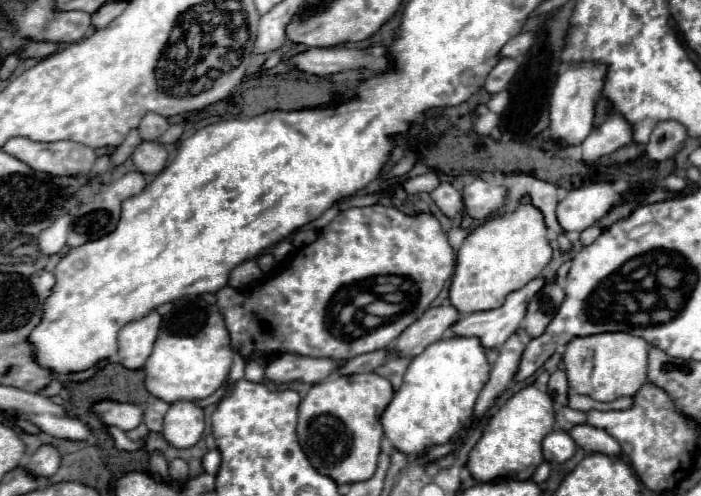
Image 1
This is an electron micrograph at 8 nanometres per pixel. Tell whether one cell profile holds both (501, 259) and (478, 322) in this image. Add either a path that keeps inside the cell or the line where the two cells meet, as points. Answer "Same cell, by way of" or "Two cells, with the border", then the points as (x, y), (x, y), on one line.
Two cells, with the border (468, 314), (499, 308), (510, 292), (523, 288), (530, 280), (536, 278)

